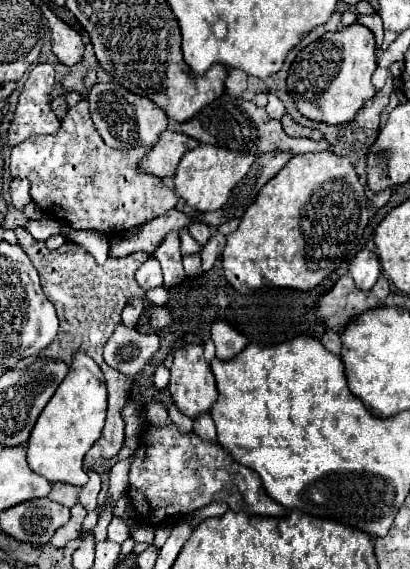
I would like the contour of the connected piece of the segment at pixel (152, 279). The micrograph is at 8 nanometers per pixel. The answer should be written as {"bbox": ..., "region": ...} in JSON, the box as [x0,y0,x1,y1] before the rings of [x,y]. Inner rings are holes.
{"bbox":[135,257,163,291],"region":[[[149,257],[135,273],[135,279],[139,283],[139,287],[143,291],[149,291],[149,289],[155,289],[155,287],[161,287],[163,285],[163,273],[161,273],[161,265],[155,257]]]}

